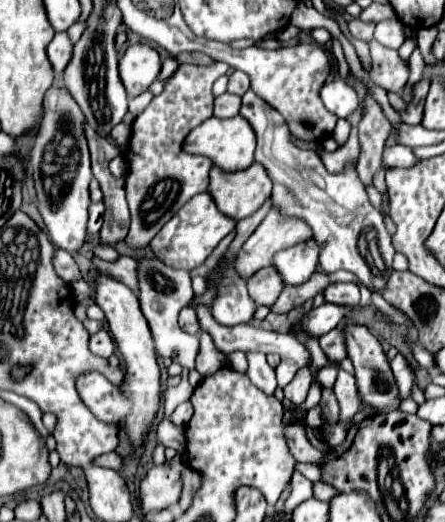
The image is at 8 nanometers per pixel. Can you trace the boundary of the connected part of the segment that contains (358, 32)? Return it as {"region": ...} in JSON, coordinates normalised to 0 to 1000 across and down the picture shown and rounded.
{"region":[[[789,34],[789,38],[780,42],[780,54],[784,54],[784,61],[789,61],[793,73],[807,73],[807,77],[829,80],[829,77],[838,73],[838,54],[843,54],[843,46],[838,46],[838,42],[816,42],[816,38],[807,38],[807,34]]]}

